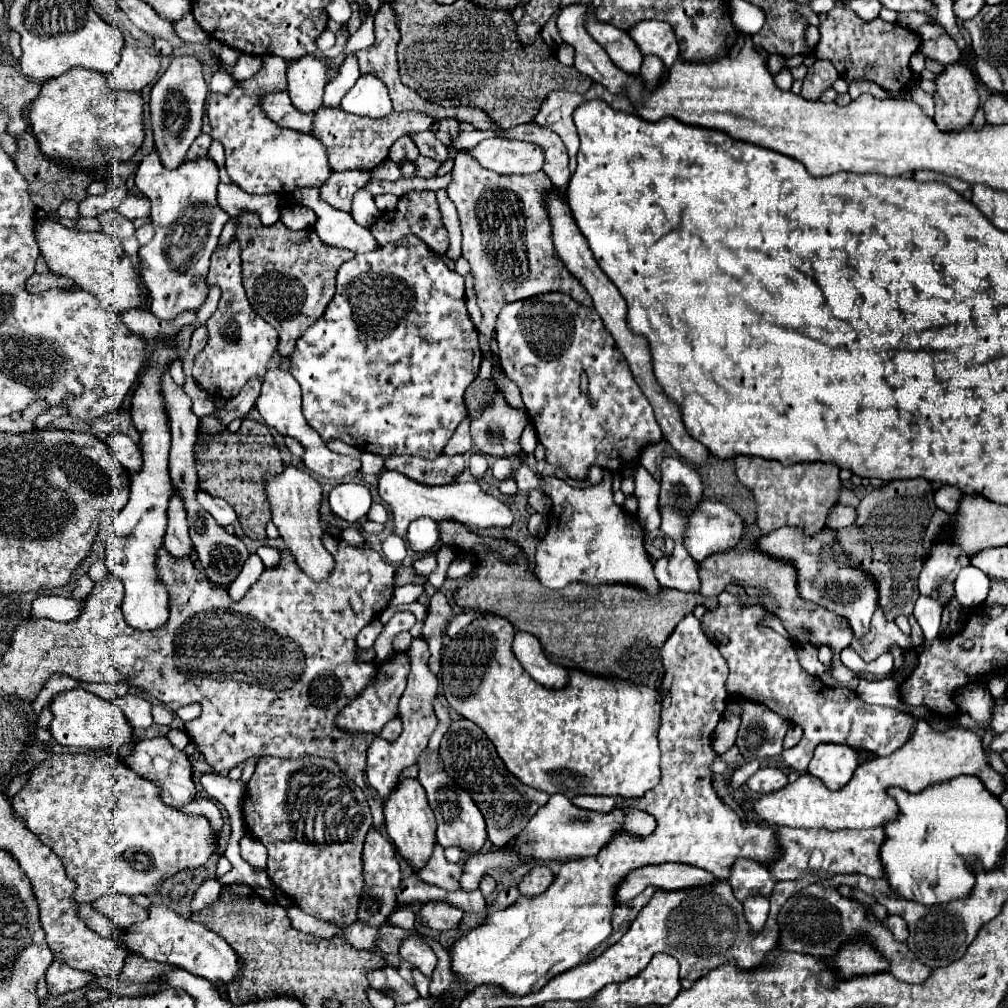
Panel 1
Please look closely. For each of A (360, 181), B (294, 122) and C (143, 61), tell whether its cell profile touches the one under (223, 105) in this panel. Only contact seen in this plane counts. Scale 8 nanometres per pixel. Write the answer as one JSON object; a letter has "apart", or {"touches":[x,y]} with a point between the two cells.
{"A":{"touches":[327,180]},"B":{"touches":[276,122]},"C":"apart"}

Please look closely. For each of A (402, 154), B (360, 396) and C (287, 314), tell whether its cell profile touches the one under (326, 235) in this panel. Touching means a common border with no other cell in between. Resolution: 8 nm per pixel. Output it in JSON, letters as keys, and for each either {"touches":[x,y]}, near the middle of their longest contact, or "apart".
{"A":"apart","B":{"touches":[367,252]},"C":{"touches":[330,245]}}

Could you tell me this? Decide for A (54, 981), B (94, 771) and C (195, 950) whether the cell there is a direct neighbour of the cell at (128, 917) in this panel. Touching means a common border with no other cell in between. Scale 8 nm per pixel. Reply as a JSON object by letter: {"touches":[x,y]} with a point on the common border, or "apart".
{"A":"apart","B":{"touches":[111,894]},"C":{"touches":[136,922]}}

